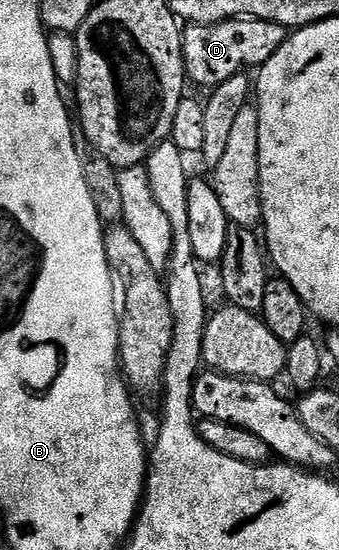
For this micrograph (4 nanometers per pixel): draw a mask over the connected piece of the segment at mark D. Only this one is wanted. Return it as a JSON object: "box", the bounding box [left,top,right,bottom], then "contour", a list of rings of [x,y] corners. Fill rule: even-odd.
{"box":[183,17,289,87],"contour":[[[237,17],[231,21],[219,21],[216,25],[189,24],[184,30],[183,57],[187,80],[196,85],[215,87],[226,83],[234,75],[259,70],[282,47],[289,30],[273,21],[257,17]]]}

